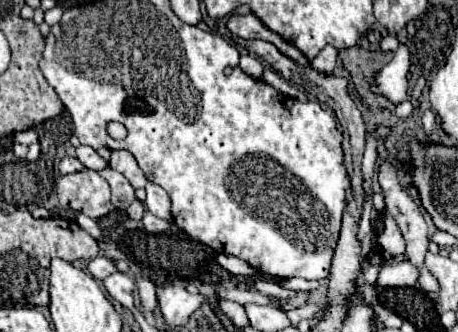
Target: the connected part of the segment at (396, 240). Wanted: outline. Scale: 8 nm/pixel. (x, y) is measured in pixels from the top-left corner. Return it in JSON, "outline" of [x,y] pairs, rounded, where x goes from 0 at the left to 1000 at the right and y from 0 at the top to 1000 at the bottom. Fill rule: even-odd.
{"outline":[[[836,657],[836,693],[819,711],[823,735],[854,765],[880,765],[884,759],[884,717],[871,693],[871,681],[858,669],[858,657]]]}

